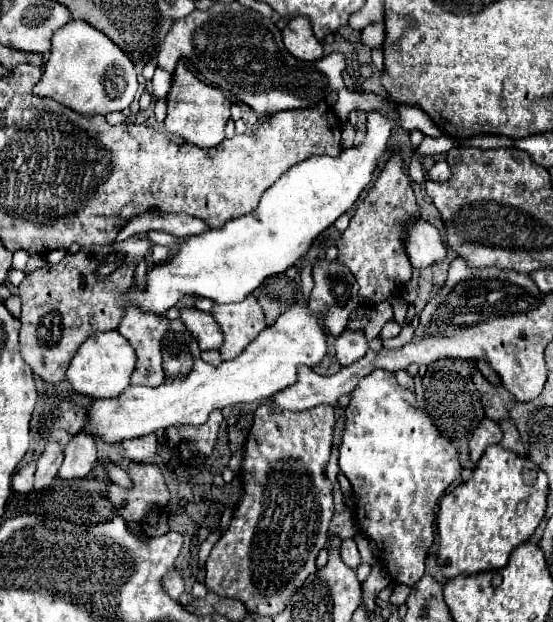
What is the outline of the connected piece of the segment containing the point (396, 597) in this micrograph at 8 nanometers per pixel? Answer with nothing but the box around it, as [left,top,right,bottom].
[390,584,410,606]

